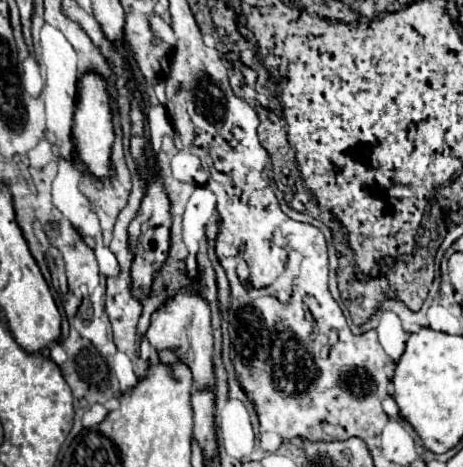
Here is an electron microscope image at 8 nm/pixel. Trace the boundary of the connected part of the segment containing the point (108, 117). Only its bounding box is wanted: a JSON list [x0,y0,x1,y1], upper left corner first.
[72,74,114,176]

